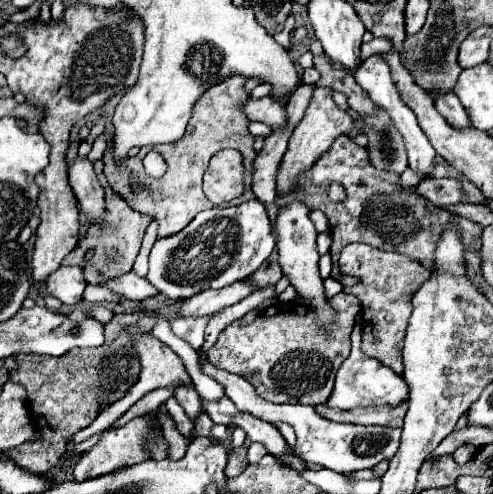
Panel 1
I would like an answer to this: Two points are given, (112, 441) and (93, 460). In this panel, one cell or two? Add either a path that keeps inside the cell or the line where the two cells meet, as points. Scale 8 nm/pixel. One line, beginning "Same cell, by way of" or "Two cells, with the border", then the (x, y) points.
Same cell, by way of (101, 447)

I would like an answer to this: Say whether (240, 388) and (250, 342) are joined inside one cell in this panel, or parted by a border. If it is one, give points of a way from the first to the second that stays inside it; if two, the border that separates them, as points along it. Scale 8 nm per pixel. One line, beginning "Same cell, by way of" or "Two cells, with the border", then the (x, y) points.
Two cells, with the border (208, 359), (211, 364), (246, 378), (255, 387), (257, 394), (269, 402), (275, 404), (311, 405), (315, 407)

